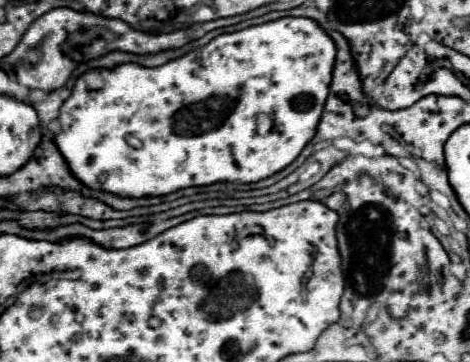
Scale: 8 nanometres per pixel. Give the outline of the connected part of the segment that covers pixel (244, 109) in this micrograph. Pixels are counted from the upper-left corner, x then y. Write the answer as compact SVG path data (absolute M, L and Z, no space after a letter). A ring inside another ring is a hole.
M285 16L273 22L265 22L259 26L249 26L239 32L229 32L213 38L203 48L191 50L181 58L175 58L163 66L157 68L145 68L139 64L119 64L115 68L99 68L97 72L91 70L87 74L81 74L73 86L71 96L63 102L59 110L59 122L61 122L61 134L55 138L55 144L59 146L61 154L65 156L67 164L71 166L71 172L89 188L113 192L117 196L129 196L129 198L141 198L141 196L165 196L181 188L189 186L205 186L213 182L259 182L267 176L273 176L287 168L307 146L307 142L315 136L317 124L323 114L323 106L329 94L329 84L333 78L335 68L335 56L337 46L333 38L313 20L313 18L293 18ZM259 114L271 114L273 116L273 132L269 136L259 136L255 128L255 118Z

